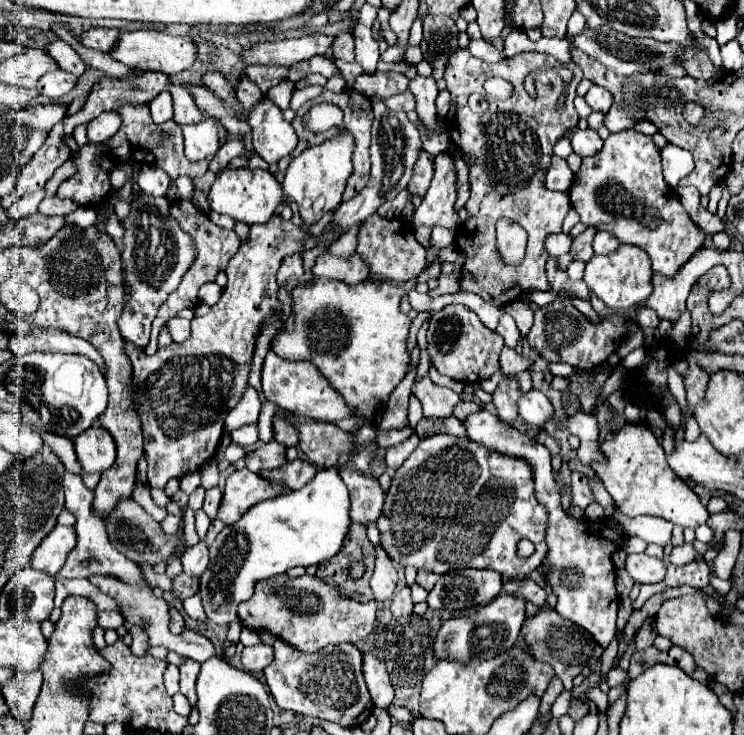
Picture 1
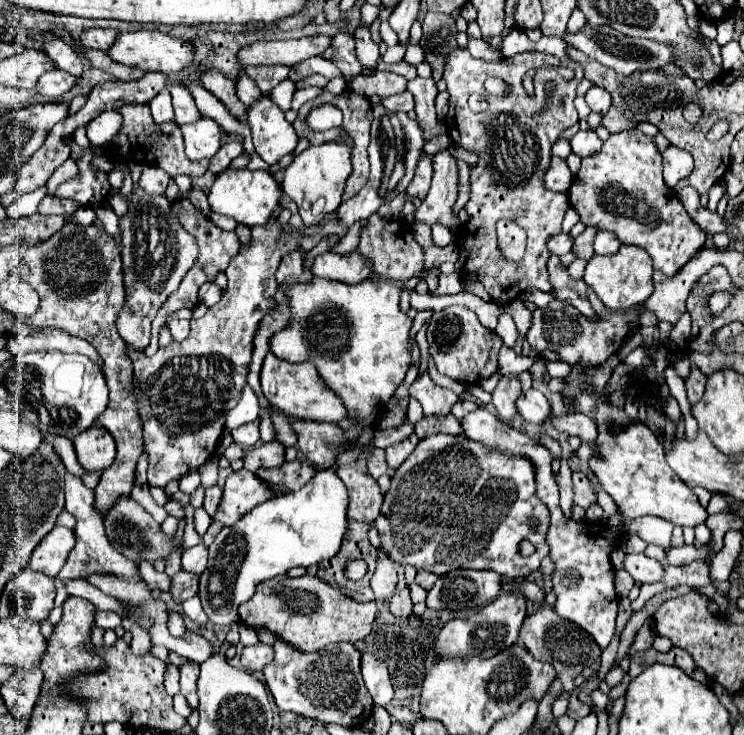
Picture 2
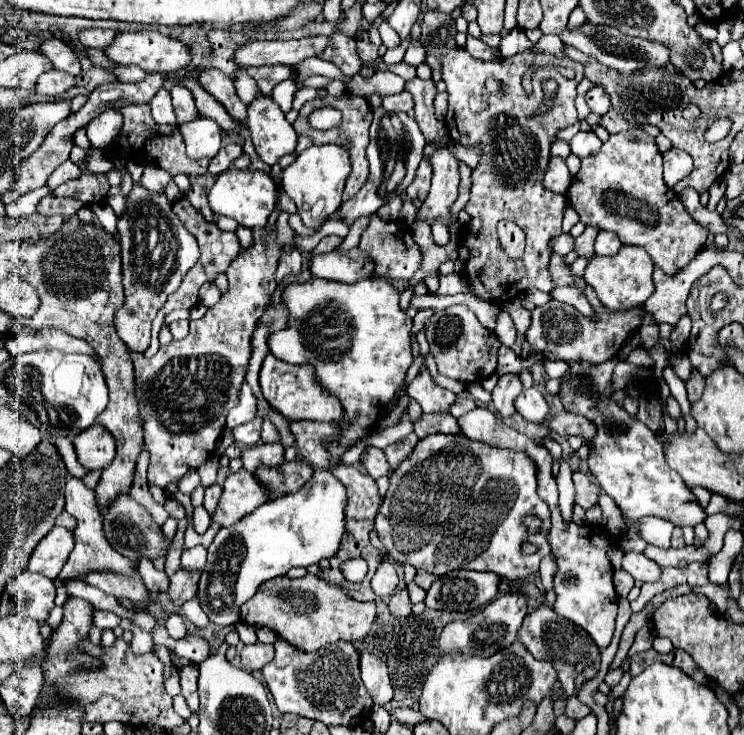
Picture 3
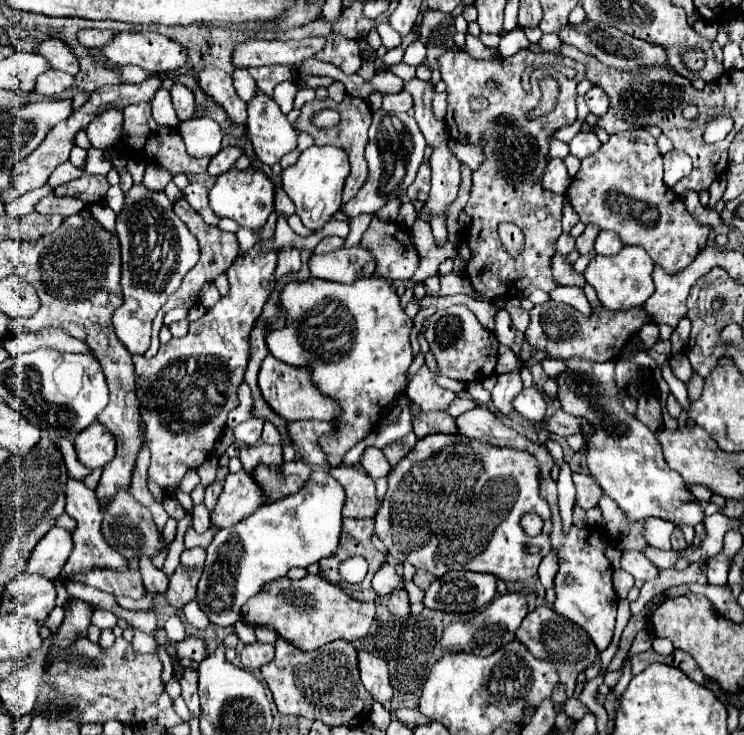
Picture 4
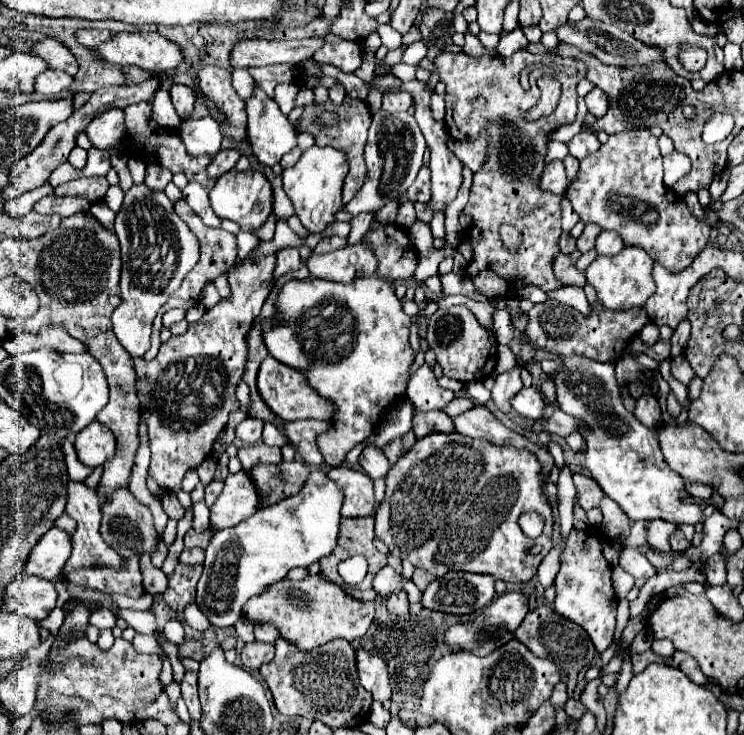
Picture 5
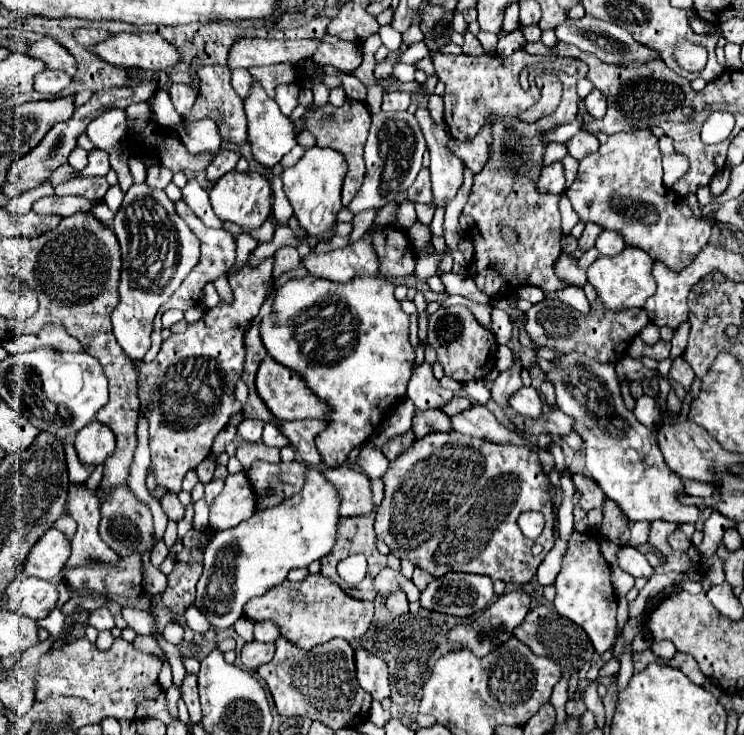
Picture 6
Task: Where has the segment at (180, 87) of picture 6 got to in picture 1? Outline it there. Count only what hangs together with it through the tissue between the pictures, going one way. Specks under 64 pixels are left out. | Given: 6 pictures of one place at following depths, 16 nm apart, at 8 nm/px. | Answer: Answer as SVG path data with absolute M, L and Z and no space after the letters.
M172 86L170 94L174 98L174 120L176 120L176 124L186 126L186 124L198 124L204 120L204 114L196 108L194 98L190 96L188 90L184 90L180 86Z

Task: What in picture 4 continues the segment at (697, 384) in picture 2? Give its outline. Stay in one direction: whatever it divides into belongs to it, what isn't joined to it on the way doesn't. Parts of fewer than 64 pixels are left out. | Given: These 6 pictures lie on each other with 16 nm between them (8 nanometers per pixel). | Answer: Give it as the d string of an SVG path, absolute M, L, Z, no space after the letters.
M694 372L692 378L690 378L690 382L686 384L686 388L688 388L688 400L696 402L698 396L700 396L700 392L702 392L702 388L704 388L704 378L696 376L696 372Z

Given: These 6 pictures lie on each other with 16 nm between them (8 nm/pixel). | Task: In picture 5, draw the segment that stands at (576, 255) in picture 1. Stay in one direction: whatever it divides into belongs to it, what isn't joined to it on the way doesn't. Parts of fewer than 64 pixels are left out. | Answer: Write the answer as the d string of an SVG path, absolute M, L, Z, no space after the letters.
M588 224L586 226L586 230L582 232L582 236L576 240L576 248L580 250L580 254L586 254L586 252L590 252L594 248L594 240L600 234L600 230L602 228L596 228L596 224Z

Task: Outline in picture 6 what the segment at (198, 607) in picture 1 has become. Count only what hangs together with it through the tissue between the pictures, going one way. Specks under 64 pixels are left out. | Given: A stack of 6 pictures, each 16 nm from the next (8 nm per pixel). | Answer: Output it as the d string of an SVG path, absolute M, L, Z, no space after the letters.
M194 604L186 608L186 612L184 612L184 620L186 620L186 624L188 624L192 630L196 630L196 632L206 632L206 630L210 628L206 616L204 616Z

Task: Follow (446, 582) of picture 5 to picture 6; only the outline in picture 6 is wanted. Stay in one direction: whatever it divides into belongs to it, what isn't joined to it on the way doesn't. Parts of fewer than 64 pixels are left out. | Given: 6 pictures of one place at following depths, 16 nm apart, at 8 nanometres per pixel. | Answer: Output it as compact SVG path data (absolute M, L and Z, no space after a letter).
M448 572L448 576L436 578L422 592L422 608L452 614L470 616L484 610L494 598L494 580L490 576L476 576L466 572Z

